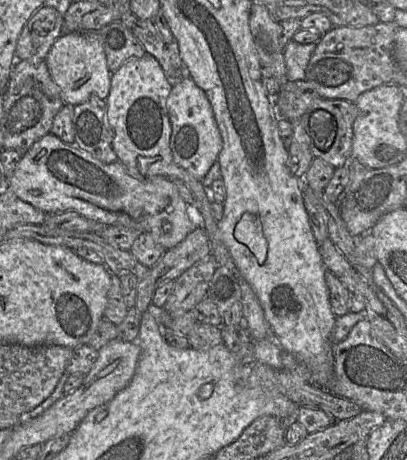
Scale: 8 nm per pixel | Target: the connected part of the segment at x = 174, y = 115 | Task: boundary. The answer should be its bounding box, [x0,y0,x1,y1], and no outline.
[166,75,222,181]

